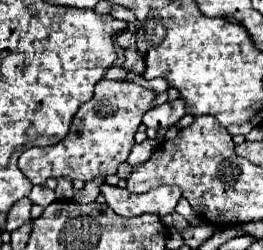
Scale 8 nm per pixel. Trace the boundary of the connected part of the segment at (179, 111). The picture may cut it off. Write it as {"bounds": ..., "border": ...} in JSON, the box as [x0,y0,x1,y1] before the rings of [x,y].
{"bounds":[143,97,185,129],"border":[[[179,97],[175,101],[165,101],[163,105],[157,105],[151,111],[147,111],[143,115],[143,123],[153,129],[167,129],[171,125],[177,125],[177,121],[183,115],[185,115],[185,103]]]}

